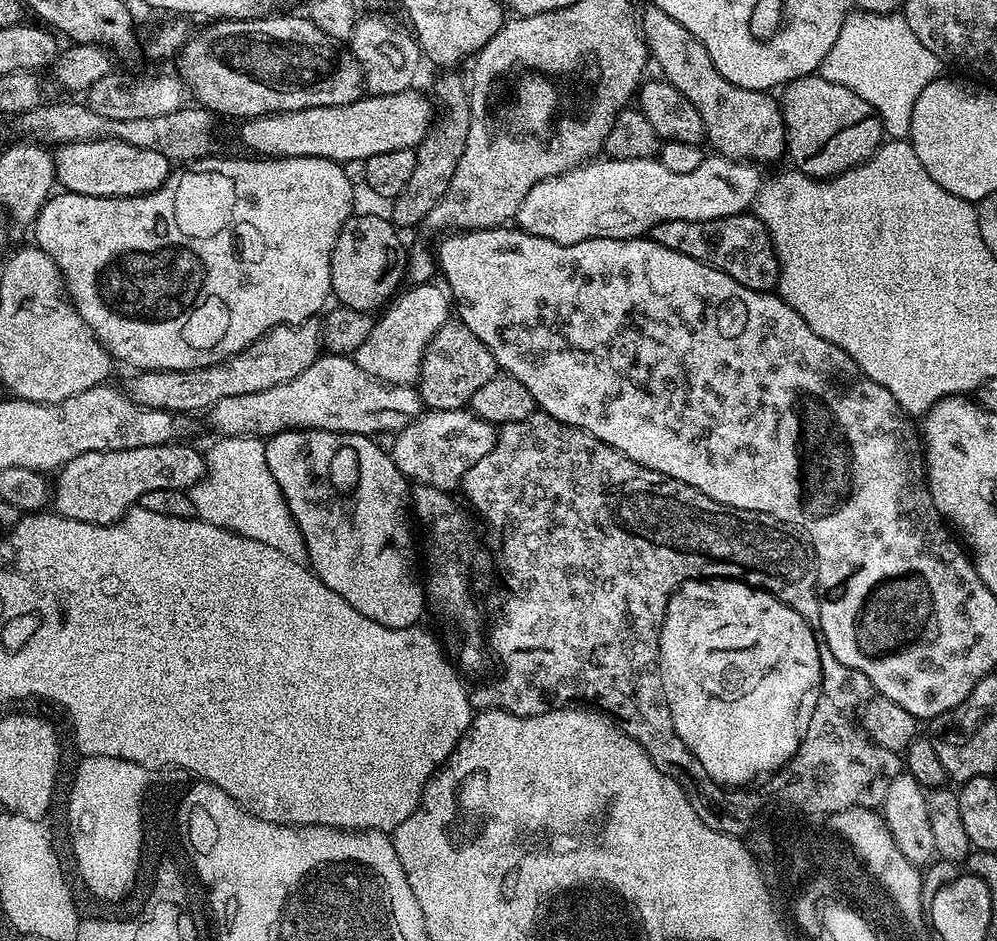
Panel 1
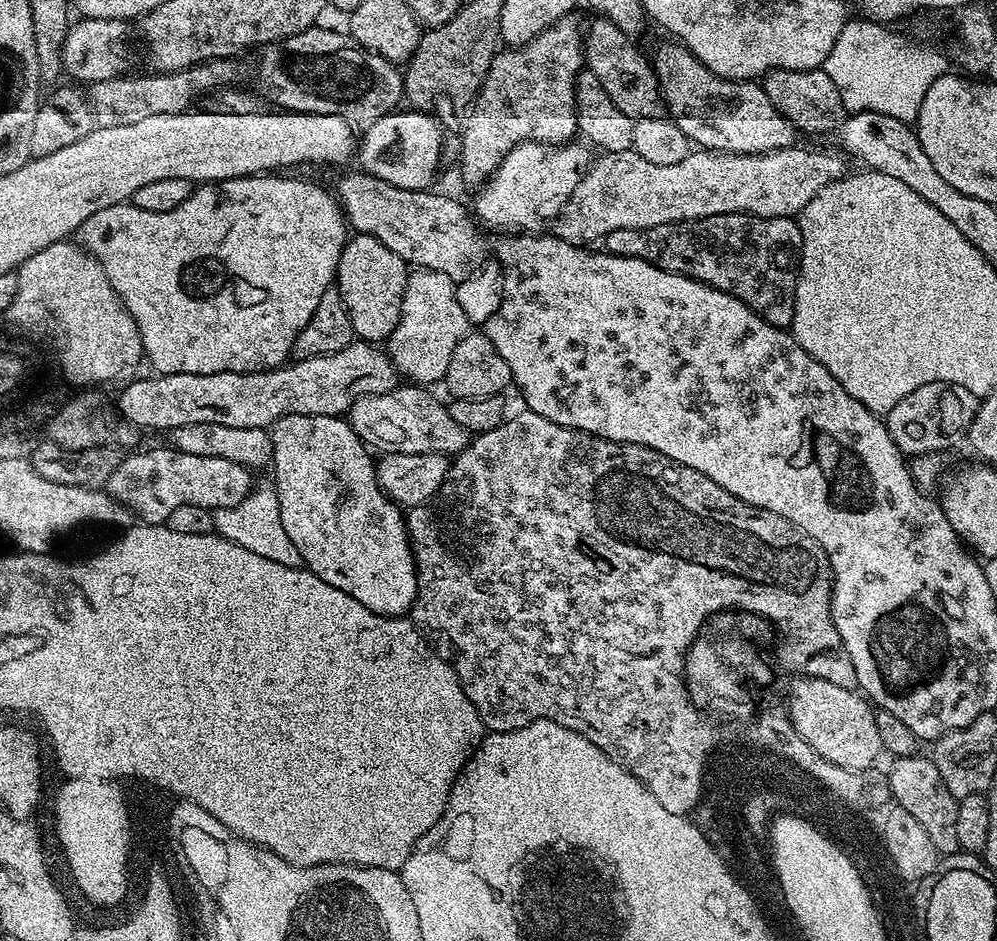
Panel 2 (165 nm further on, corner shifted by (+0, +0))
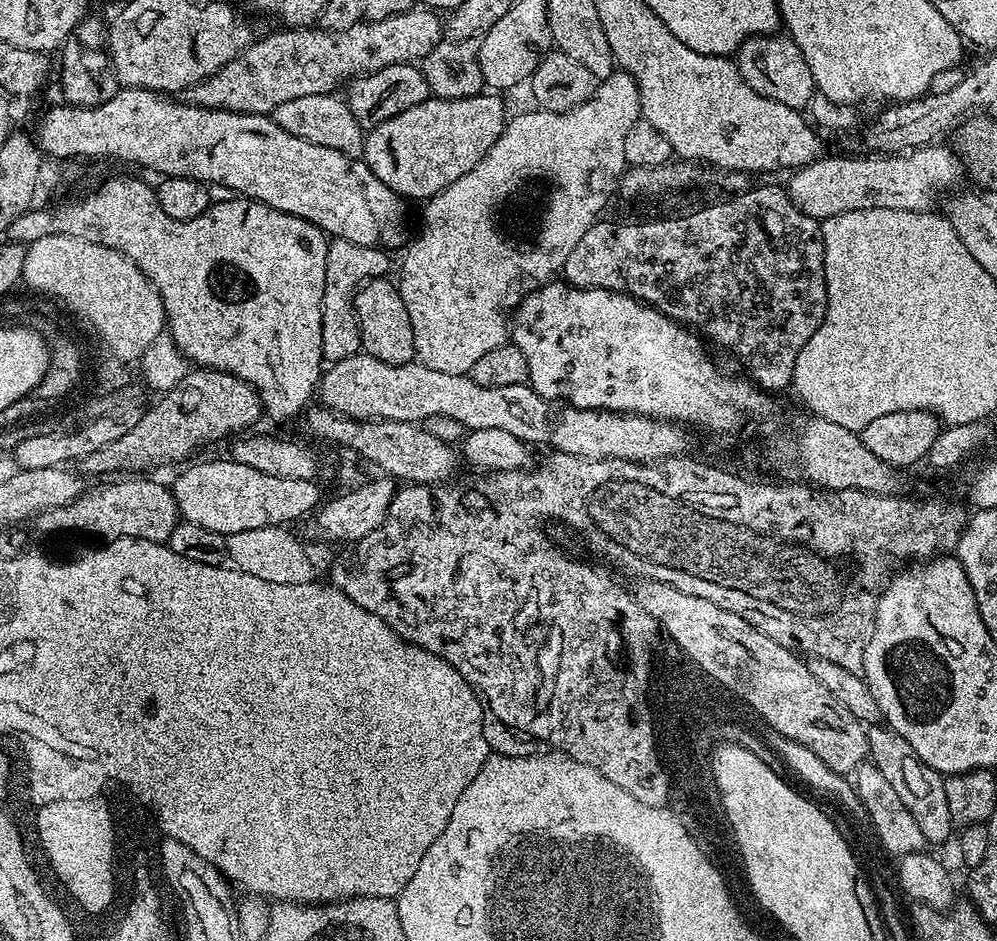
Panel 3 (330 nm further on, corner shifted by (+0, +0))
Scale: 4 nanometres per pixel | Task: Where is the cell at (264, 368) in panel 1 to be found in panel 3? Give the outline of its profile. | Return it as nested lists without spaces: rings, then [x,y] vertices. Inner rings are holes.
[[[329,239],[326,250],[326,286],[322,290],[322,354],[325,361],[345,360],[361,351],[356,293],[368,281],[389,275],[388,256],[389,253],[381,247],[371,248],[345,240]]]

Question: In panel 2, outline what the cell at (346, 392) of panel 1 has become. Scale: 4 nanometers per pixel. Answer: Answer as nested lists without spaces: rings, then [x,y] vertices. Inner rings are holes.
[[[397,386],[386,394],[370,394],[352,404],[346,419],[369,449],[380,454],[442,454],[452,458],[468,447],[470,433],[450,418],[445,401],[431,396],[427,387],[407,387]]]

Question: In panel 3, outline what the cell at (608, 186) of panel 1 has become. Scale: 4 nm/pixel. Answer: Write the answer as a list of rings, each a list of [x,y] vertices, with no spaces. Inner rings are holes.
[[[937,142],[927,148],[913,148],[903,154],[859,154],[828,156],[795,169],[786,183],[788,197],[818,221],[846,214],[850,210],[890,208],[911,212],[932,212],[940,192],[952,188],[962,176],[962,161],[955,151]]]

